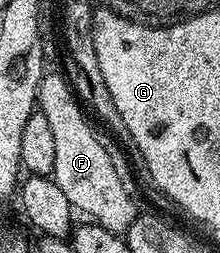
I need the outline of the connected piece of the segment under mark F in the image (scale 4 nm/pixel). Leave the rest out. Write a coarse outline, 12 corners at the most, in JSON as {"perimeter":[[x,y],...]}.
{"perimeter":[[46,71],[36,107],[55,137],[51,178],[118,234],[139,215],[72,86]]}

